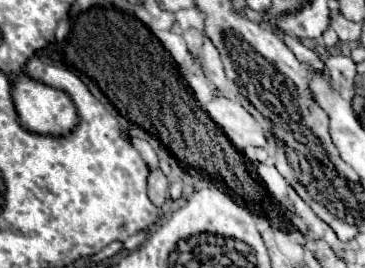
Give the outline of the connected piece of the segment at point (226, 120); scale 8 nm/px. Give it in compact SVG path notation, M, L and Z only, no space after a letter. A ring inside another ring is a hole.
M215 97L211 103L203 105L203 109L225 131L225 135L235 145L235 149L245 149L249 145L253 147L269 145L255 117L251 117L251 113L243 109L243 105L239 105L237 101Z

